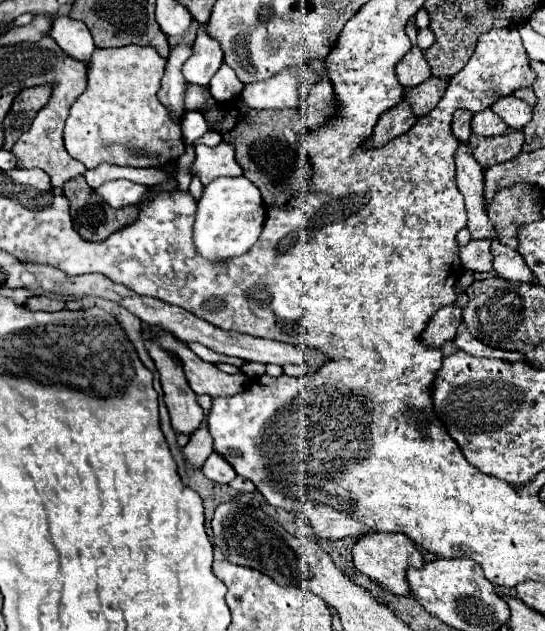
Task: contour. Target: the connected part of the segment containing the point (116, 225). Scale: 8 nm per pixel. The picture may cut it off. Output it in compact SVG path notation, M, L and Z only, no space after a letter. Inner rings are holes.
M84 176L68 180L64 184L64 196L70 200L70 216L76 232L88 242L104 242L110 234L134 224L140 212L138 206L110 208L94 194Z

